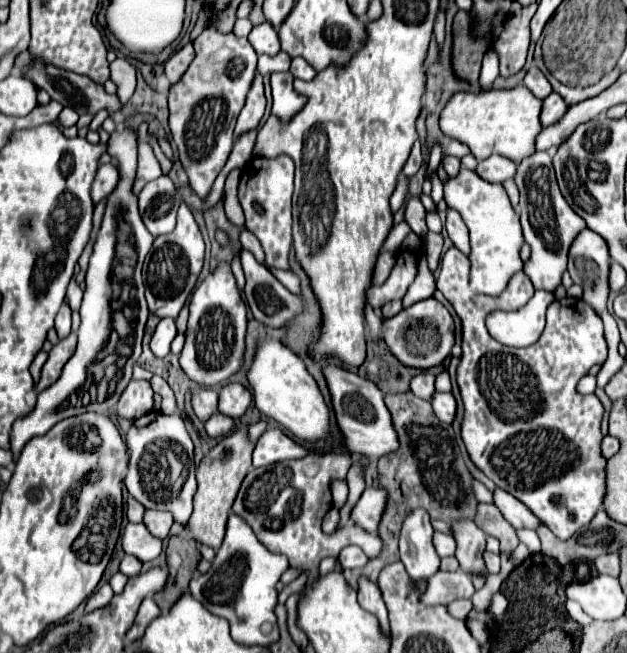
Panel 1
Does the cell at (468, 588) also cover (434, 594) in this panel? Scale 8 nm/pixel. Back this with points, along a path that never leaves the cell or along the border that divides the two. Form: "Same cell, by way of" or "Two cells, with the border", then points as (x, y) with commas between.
Same cell, by way of (451, 590)

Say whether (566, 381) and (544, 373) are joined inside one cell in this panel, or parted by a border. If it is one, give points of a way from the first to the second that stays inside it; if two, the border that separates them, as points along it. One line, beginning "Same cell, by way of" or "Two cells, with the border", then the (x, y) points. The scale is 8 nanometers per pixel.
Same cell, by way of (556, 385)

